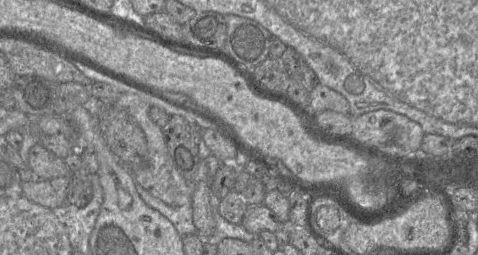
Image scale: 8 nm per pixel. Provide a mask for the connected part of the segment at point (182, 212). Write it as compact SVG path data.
M137 183L136 190L146 205L157 210L160 214L171 221L181 236L198 235L198 231L193 223L192 204L186 204L181 207L172 207L152 196Z

